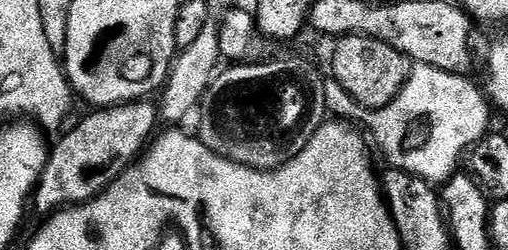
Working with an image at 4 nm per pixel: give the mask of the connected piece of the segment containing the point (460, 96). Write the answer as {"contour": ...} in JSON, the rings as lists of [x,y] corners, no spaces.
{"contour":[[[413,64],[398,95],[386,107],[375,110],[371,140],[380,144],[389,166],[413,173],[433,183],[443,183],[457,172],[460,156],[489,132],[487,96],[467,76],[436,65]]]}

